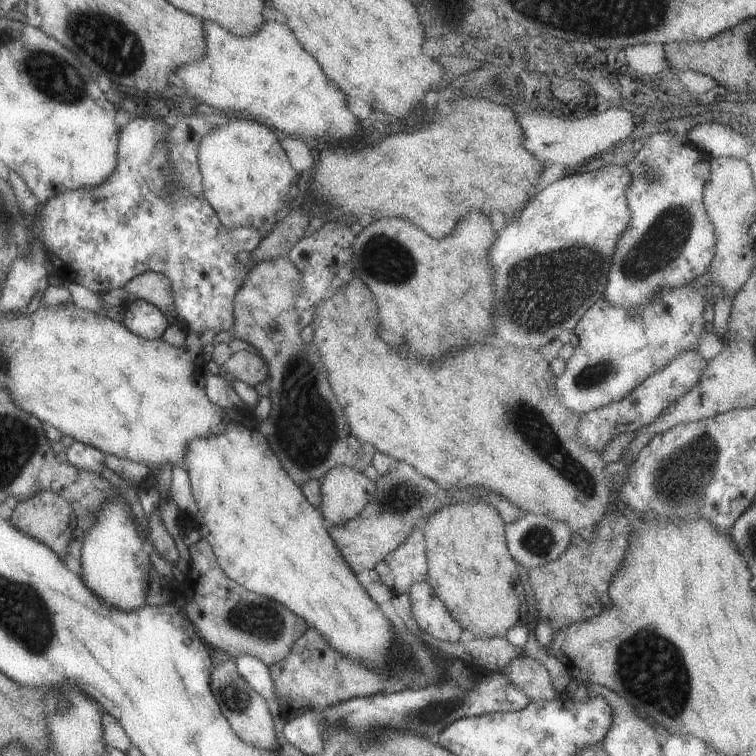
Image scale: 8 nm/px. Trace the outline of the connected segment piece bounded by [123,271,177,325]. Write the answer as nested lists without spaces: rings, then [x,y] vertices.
[[[147,271],[131,278],[123,290],[135,294],[137,299],[143,299],[155,305],[166,317],[169,325],[176,324],[173,312],[173,298],[169,292],[169,280],[157,272]]]

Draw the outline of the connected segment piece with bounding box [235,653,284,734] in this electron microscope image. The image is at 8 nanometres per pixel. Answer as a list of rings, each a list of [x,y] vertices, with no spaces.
[[[242,653],[235,658],[235,668],[239,676],[265,700],[273,716],[274,730],[277,734],[281,734],[284,722],[279,716],[279,704],[273,694],[273,681],[268,666],[256,656]]]

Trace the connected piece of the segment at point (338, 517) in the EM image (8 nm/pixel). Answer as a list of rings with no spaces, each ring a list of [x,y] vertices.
[[[338,464],[320,479],[319,510],[333,525],[355,518],[375,492],[375,483],[362,472]]]

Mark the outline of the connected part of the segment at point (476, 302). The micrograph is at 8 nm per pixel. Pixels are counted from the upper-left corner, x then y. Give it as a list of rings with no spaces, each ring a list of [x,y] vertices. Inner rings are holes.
[[[471,210],[465,218],[461,218],[449,236],[439,240],[425,234],[419,226],[413,226],[405,220],[383,218],[375,220],[362,228],[355,238],[351,250],[353,274],[359,278],[376,303],[378,321],[377,334],[385,344],[399,346],[407,344],[409,352],[417,352],[419,356],[439,356],[453,348],[478,346],[481,340],[490,343],[493,334],[493,302],[495,302],[495,286],[493,278],[489,278],[489,248],[495,242],[495,232],[487,220],[477,210]]]

